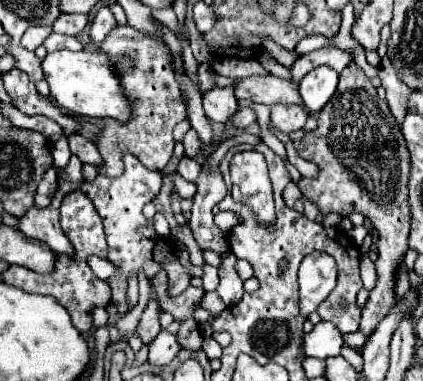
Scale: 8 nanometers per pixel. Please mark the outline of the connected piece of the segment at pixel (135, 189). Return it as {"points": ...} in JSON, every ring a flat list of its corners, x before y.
{"points":[[124,153,124,175,122,177,96,177,94,183,84,183,82,189,86,195,92,197,94,207,98,213,108,213,108,259,120,267,120,273,110,277,108,283,112,287,112,303,118,305,120,313,126,313,126,279,130,271,146,271,146,277,154,277,158,269,166,269,170,275,170,291,172,295,180,295,190,285,190,273,178,263,170,241,160,241,154,233,152,223,148,223,142,215,142,207,148,201,154,201,154,195,160,193,162,187,162,173,146,169,132,153]]}

